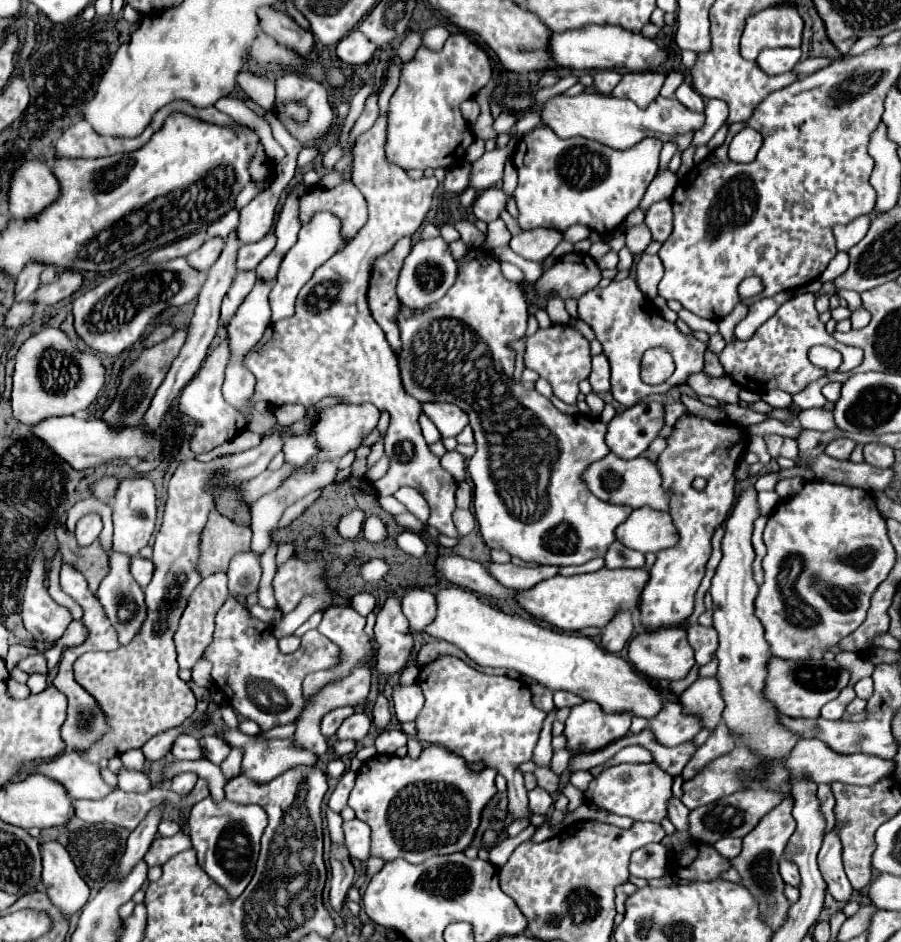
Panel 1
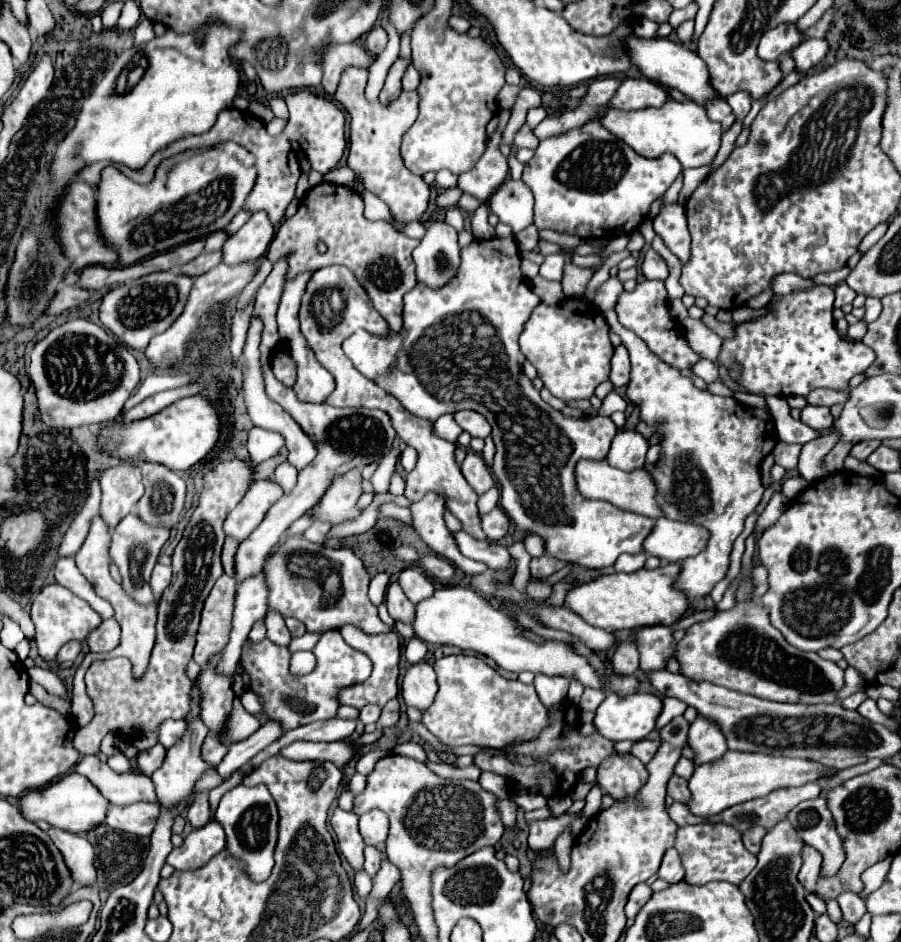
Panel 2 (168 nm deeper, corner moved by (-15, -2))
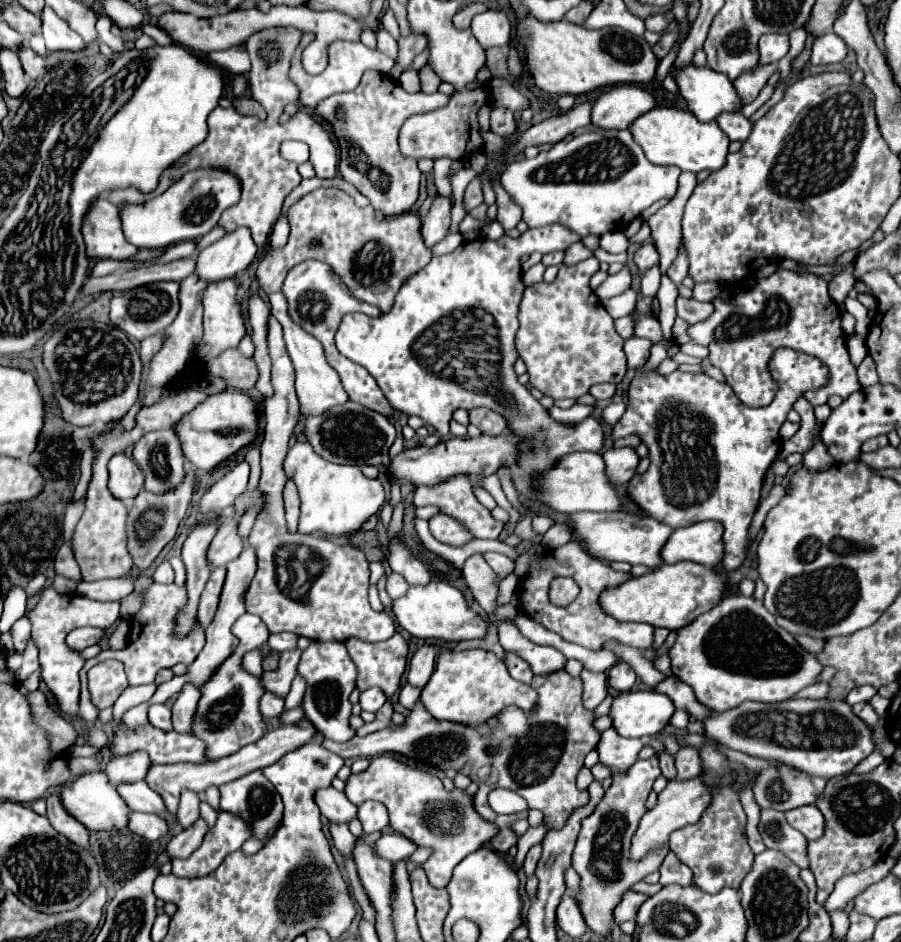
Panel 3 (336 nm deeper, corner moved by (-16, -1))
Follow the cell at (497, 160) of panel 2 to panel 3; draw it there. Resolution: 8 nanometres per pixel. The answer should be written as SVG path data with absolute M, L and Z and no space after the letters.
M476 178L470 182L470 186L464 192L464 210L470 212L472 208L476 208L480 204L482 204L482 188L480 188L480 180Z

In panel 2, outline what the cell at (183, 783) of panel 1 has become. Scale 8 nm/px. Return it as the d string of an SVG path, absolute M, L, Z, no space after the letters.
M199 791L193 795L191 805L187 809L187 819L193 827L203 827L211 819L209 811L209 791Z

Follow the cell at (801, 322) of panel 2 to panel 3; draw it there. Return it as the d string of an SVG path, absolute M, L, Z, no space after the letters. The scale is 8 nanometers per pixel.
M778 266L778 270L768 276L768 278L760 278L756 280L756 284L748 290L742 290L738 294L734 294L732 298L714 298L714 312L698 324L692 324L688 328L688 336L694 344L702 344L710 350L708 358L710 362L722 370L722 374L726 376L726 382L732 386L732 390L736 392L736 396L746 404L746 406L768 406L774 396L776 396L776 384L768 372L768 360L774 352L774 348L782 348L782 346L790 346L794 350L806 352L810 356L820 358L828 368L830 368L830 382L820 388L820 390L810 390L804 394L804 398L812 404L826 404L828 396L838 394L842 398L848 398L852 392L860 390L860 382L856 376L856 368L850 362L848 356L848 348L846 348L846 336L844 330L840 326L840 308L838 304L828 296L828 284L814 274L796 274L792 270L784 270Z

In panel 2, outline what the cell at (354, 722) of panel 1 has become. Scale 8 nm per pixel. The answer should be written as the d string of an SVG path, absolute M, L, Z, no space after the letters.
M365 705L365 707L363 707L363 711L359 713L359 721L361 721L363 725L377 723L377 721L379 721L379 713L381 713L381 709L379 709L379 707L375 707L375 705Z

